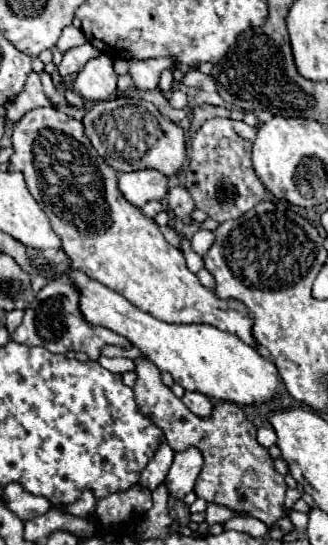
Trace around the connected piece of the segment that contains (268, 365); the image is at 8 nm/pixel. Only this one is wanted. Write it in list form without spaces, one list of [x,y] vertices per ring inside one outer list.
[[[71,269],[69,275],[75,281],[75,287],[81,291],[79,309],[83,317],[105,329],[111,329],[117,335],[123,335],[131,341],[143,355],[155,363],[161,371],[169,371],[183,389],[199,391],[215,401],[229,401],[237,405],[263,403],[277,395],[277,367],[271,359],[263,357],[257,349],[245,345],[237,335],[225,333],[213,325],[175,325],[165,323],[133,303],[123,295],[111,291],[99,281],[89,279],[85,273]]]

